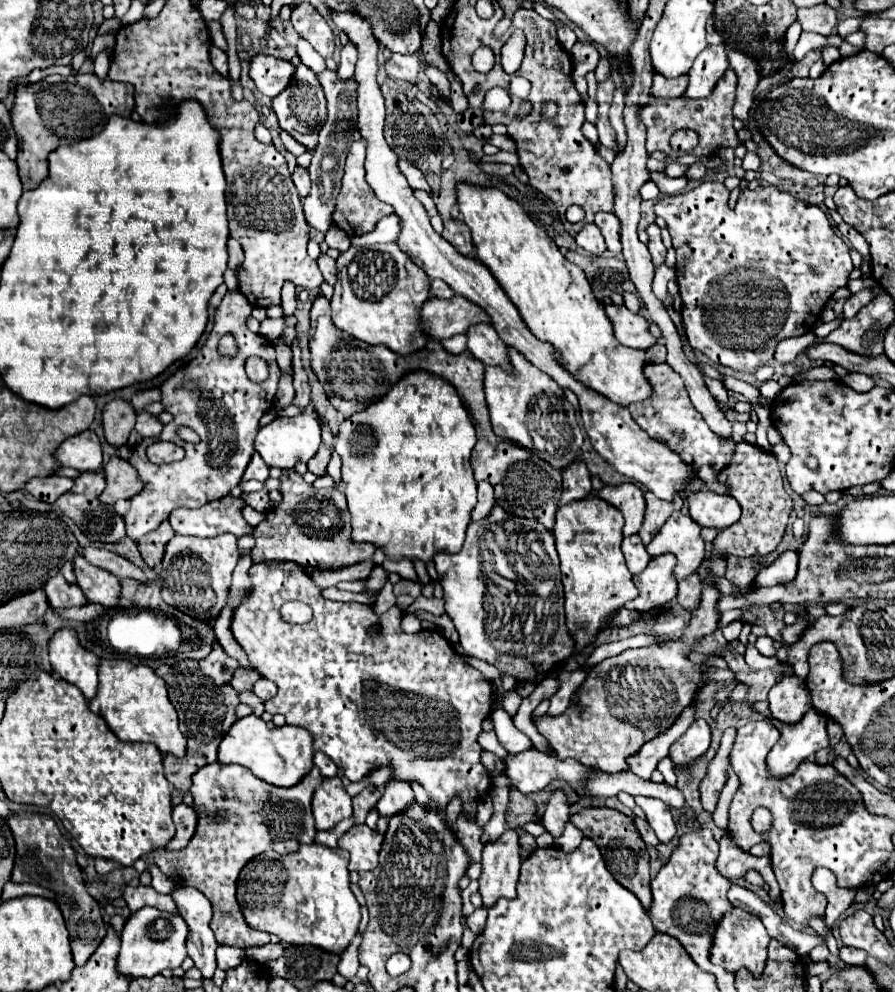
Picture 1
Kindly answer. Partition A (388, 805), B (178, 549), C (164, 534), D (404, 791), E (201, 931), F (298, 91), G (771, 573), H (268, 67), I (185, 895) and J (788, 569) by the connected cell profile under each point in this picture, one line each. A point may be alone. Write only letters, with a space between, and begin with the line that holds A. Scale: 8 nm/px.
A D
B
C
E I
F
G J
H

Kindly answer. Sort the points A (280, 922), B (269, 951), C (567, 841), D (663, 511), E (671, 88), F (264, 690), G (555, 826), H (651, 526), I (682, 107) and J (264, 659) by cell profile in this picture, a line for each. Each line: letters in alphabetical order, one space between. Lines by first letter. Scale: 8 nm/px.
A
B
C
D H
E
F
G
I
J

